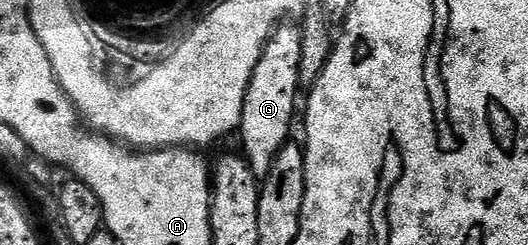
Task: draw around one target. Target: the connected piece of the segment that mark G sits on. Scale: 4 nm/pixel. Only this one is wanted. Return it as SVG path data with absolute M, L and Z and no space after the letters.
M291 25L276 27L263 47L261 61L257 61L257 69L253 69L249 89L245 93L245 105L237 132L237 138L243 142L241 154L261 181L269 173L269 169L273 169L277 153L281 153L281 149L292 138L291 126L295 123L295 102L298 101L301 90L299 66L303 32L298 26L287 26Z

